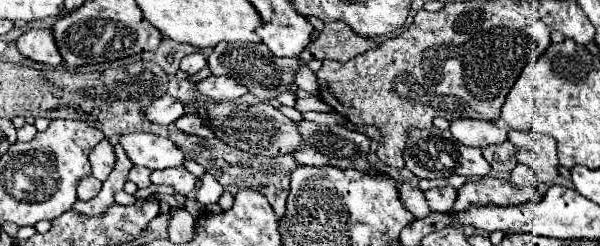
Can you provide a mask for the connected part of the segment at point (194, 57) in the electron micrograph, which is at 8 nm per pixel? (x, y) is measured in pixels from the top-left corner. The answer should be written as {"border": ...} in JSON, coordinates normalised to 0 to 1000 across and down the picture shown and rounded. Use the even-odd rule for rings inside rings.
{"border":[[[322,211],[322,220],[315,220],[315,228],[308,228],[308,236],[302,244],[302,285],[312,293],[315,309],[328,301],[328,293],[332,293],[335,276],[342,276],[342,268],[345,268],[345,244],[342,244],[342,228],[332,220],[332,211]]]}

